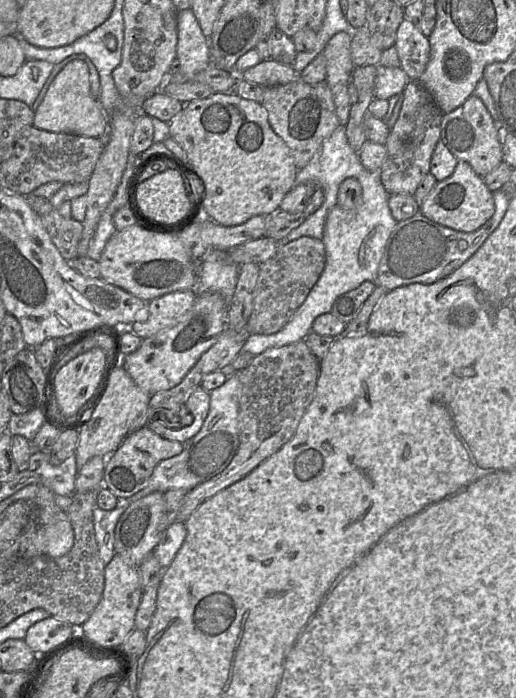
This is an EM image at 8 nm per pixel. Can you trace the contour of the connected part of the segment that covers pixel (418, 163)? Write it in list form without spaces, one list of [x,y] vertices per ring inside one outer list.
[[[410,81],[403,97],[399,118],[386,142],[387,158],[381,171],[382,183],[390,195],[415,194],[419,184],[430,173],[432,155],[441,138],[444,113],[430,92],[419,81]]]

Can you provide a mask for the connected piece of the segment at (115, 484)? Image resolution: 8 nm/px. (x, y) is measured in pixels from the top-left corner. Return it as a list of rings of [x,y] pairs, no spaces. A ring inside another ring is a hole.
[[[144,426],[129,434],[121,445],[106,458],[103,486],[119,500],[128,499],[147,486],[155,467],[161,461],[177,456],[182,451],[183,443],[164,439],[150,430],[148,426]]]

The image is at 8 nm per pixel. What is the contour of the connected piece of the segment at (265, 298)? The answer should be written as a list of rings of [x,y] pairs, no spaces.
[[[302,237],[295,241],[284,240],[278,252],[260,265],[246,331],[249,334],[270,335],[283,329],[320,278],[325,263],[326,251],[321,239]]]

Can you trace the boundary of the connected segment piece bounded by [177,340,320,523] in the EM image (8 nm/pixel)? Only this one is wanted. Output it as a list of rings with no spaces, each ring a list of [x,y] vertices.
[[[300,340],[282,347],[269,348],[255,356],[246,368],[234,372],[238,373],[241,383],[238,451],[220,474],[187,492],[177,521],[185,523],[202,503],[246,477],[294,436],[314,397],[319,367],[320,360],[311,352],[306,342]]]

